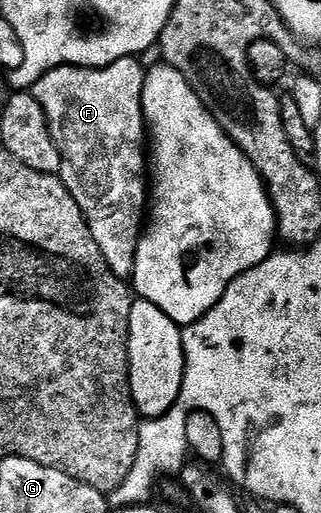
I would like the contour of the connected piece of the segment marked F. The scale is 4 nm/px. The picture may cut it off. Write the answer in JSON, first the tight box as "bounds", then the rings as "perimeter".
{"bounds":[30,56,146,281],"perimeter":[[[127,56],[101,68],[73,68],[64,64],[42,74],[30,89],[30,95],[46,114],[50,134],[58,146],[60,181],[70,190],[74,202],[78,202],[108,268],[122,281],[127,281],[134,270],[138,242],[146,224],[146,125],[142,106],[146,68],[140,62],[135,56]]]}

